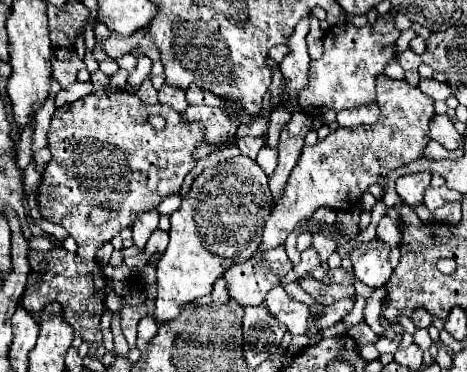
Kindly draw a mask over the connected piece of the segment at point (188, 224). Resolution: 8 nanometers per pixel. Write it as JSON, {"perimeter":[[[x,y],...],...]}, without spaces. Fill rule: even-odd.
{"perimeter":[[[235,156],[205,168],[193,182],[181,206],[171,214],[169,246],[157,262],[155,322],[177,318],[181,306],[211,292],[215,280],[233,264],[247,262],[261,244],[263,226],[273,198],[267,176],[255,160]]]}

